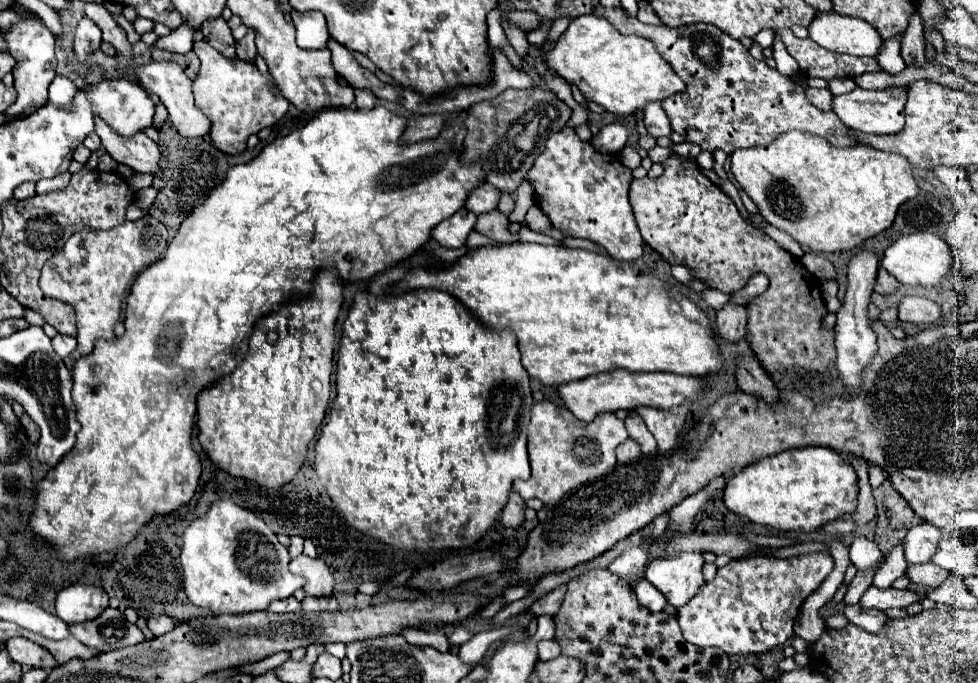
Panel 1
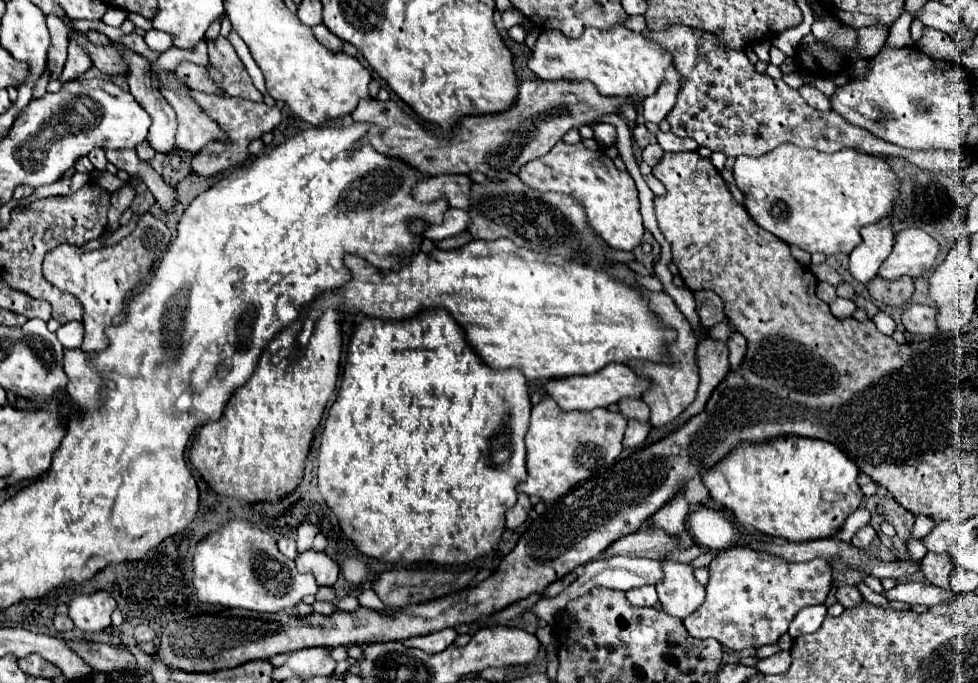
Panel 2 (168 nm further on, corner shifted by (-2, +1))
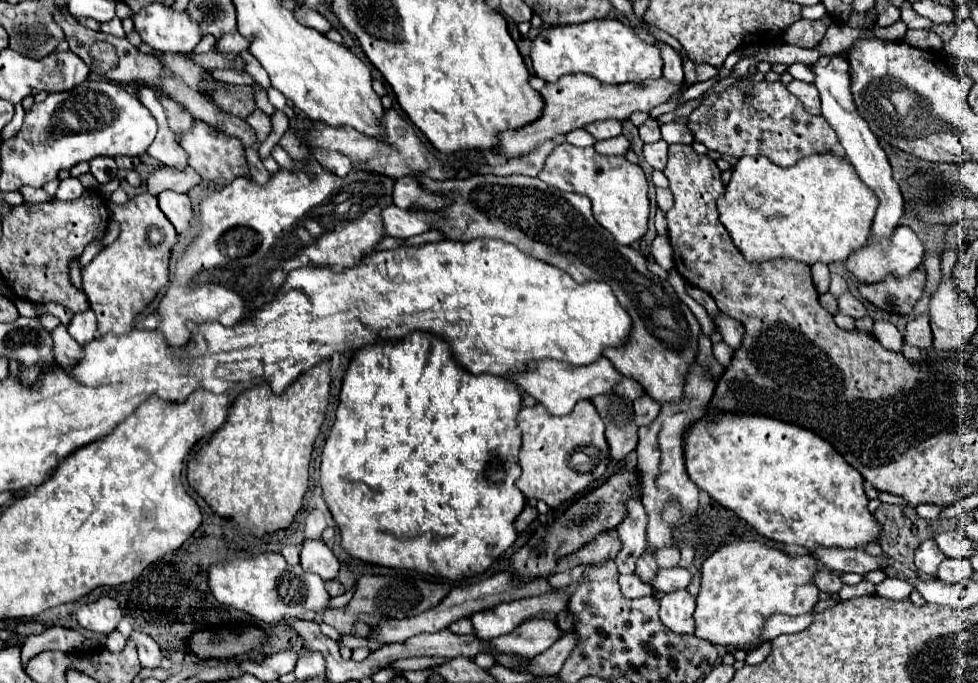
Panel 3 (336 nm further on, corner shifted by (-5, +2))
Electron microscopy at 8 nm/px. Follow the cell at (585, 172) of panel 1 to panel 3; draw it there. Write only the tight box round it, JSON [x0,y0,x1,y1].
[538,142,650,246]

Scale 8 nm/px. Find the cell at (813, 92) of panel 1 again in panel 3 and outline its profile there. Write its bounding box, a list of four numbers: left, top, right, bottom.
[788,80,820,114]

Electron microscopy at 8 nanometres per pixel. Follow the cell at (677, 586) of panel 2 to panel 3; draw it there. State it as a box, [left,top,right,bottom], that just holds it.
[660,588,696,634]

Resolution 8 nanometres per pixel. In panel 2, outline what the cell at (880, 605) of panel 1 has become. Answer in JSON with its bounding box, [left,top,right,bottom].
[885,581,955,607]

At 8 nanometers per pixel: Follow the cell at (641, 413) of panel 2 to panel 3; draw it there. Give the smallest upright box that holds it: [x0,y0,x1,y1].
[614,378,644,402]

